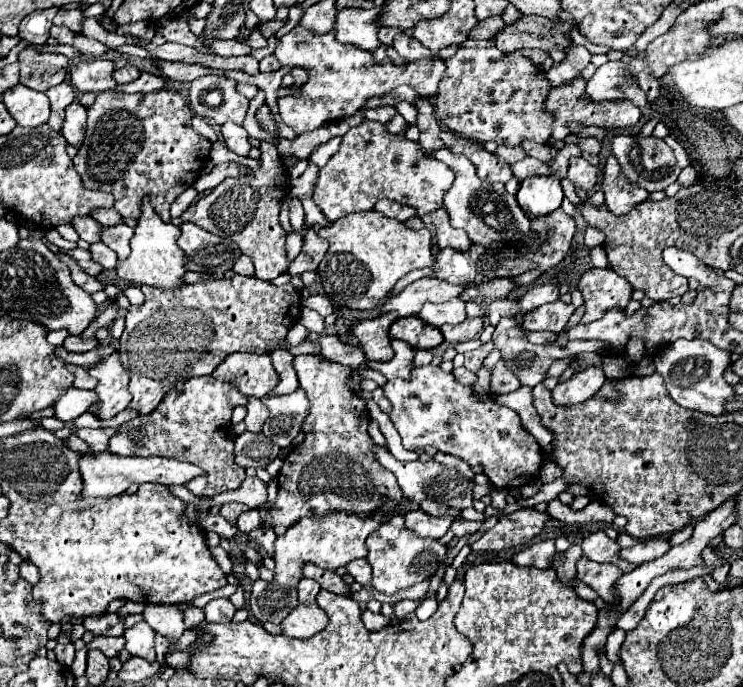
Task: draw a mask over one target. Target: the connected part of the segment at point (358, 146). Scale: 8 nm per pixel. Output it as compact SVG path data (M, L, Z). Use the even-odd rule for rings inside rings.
M363 121L343 135L339 151L319 169L313 201L329 223L353 211L371 211L383 197L409 205L417 211L417 217L423 217L443 207L449 185L453 185L453 171L445 163L427 157L419 143L389 133L377 121Z

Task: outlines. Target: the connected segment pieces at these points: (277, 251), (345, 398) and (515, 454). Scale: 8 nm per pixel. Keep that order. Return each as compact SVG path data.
M261 143L261 165L247 177L229 177L219 183L209 195L193 203L183 215L183 221L191 221L201 229L215 233L219 237L231 237L237 241L241 251L249 255L255 263L255 277L271 281L277 275L285 273L291 265L285 249L285 229L279 223L279 205L287 195L287 189L281 181L287 181L287 169L277 159L277 149L271 143Z
M315 355L295 357L293 369L299 377L299 387L307 393L311 403L309 415L303 421L305 441L291 449L285 457L285 463L277 475L279 491L275 503L265 503L259 507L261 527L269 527L281 535L289 525L307 515L325 515L337 509L367 517L381 507L383 495L401 501L403 493L397 485L397 479L373 457L375 443L367 431L371 415L365 407L365 401L347 387L351 369Z
M425 365L417 367L411 371L411 379L393 379L383 385L385 397L391 401L393 411L391 411L391 421L395 429L399 431L403 439L403 447L419 447L423 449L425 445L431 445L443 453L461 457L469 465L483 465L483 473L487 479L497 487L497 489L509 489L509 487L521 487L527 483L535 483L539 469L541 469L541 447L537 441L521 427L519 415L509 409L495 405L489 397L487 399L475 399L471 395L469 387L459 385L451 373L441 371L437 365Z

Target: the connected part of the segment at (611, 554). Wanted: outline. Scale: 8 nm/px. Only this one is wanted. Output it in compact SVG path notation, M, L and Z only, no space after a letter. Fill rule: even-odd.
M597 531L597 533L591 533L583 543L581 543L581 549L583 549L583 555L589 557L591 561L597 561L597 563L613 563L617 565L623 573L631 571L633 565L625 563L621 557L619 557L619 547L617 543L607 537L605 533Z

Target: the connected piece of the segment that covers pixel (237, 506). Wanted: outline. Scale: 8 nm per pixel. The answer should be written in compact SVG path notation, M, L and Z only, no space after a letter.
M225 503L225 505L221 507L219 515L221 515L221 517L225 517L229 523L233 523L233 525L235 525L237 517L239 517L243 511L247 511L247 509L249 509L249 507L247 507L247 505L241 505L241 503Z

